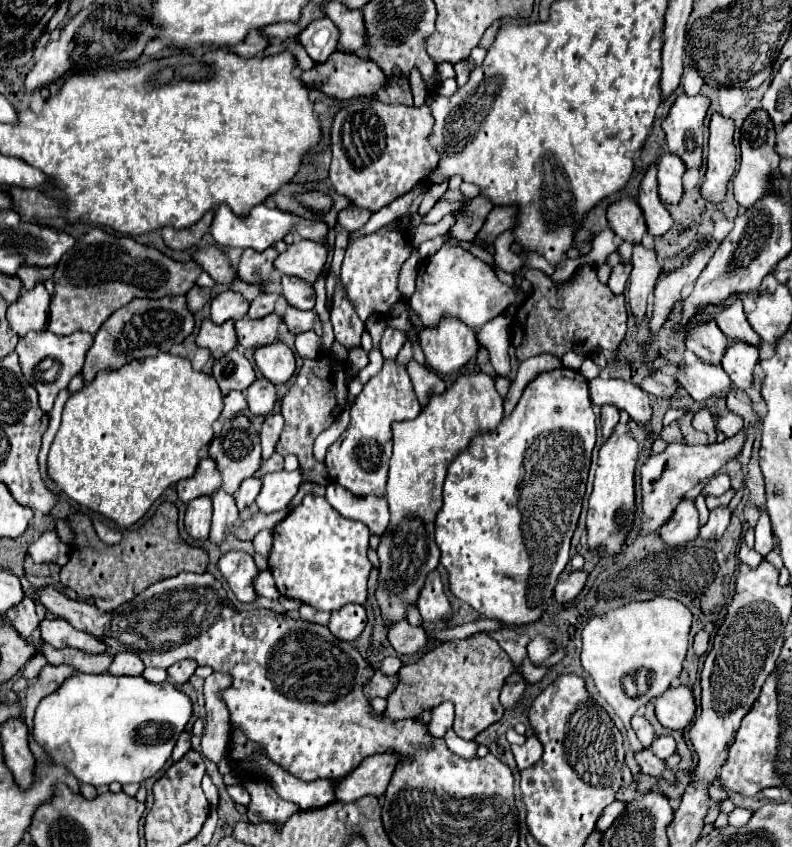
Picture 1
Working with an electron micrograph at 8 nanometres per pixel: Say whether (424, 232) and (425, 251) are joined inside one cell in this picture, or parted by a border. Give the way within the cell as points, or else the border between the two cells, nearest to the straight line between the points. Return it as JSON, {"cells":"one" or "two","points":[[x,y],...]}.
{"cells":"two","points":[[415,247],[418,247],[422,243],[428,240],[432,240],[437,236],[444,236],[444,234],[449,232]]}

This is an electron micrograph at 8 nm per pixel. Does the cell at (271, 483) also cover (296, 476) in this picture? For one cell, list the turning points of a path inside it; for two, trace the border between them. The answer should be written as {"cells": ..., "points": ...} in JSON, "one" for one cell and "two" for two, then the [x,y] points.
{"cells":"one","points":[[284,486]]}

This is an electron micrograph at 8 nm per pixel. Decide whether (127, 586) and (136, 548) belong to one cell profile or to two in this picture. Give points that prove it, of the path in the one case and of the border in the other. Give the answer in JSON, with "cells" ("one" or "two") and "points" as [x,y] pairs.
{"cells":"one","points":[[134,573]]}

